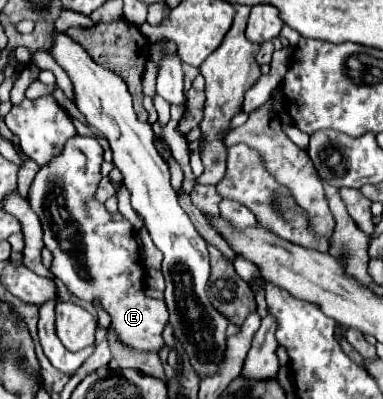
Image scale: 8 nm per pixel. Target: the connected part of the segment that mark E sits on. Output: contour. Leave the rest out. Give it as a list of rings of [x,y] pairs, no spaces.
[[[70,137],[58,157],[38,169],[28,189],[28,201],[40,217],[44,245],[54,255],[50,269],[54,277],[60,279],[72,295],[88,303],[98,301],[110,315],[110,329],[122,345],[142,353],[160,353],[166,347],[162,331],[168,323],[168,309],[164,301],[144,293],[144,267],[130,221],[106,211],[106,207],[94,199],[102,161],[102,147],[96,137]]]

